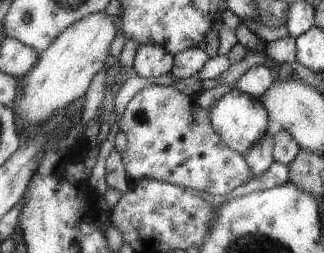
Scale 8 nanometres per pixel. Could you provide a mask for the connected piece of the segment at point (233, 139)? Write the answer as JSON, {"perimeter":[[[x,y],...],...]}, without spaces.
{"perimeter":[[[238,87],[231,88],[223,93],[210,109],[209,117],[211,123],[216,128],[217,133],[229,144],[229,147],[239,151],[241,154],[247,153],[269,129],[269,111],[259,98],[240,91]]]}

